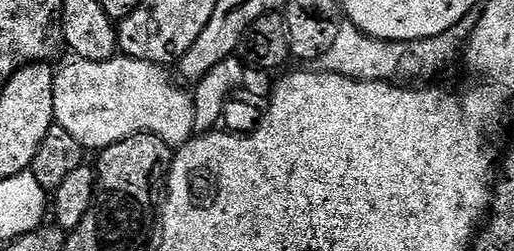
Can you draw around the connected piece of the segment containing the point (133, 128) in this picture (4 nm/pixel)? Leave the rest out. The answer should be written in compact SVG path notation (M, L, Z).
M116 55L105 59L104 61L85 61L82 59L71 59L68 65L58 66L55 74L55 82L53 83L53 111L55 112L55 124L59 125L65 131L69 131L69 135L73 135L73 139L77 139L82 143L84 150L91 151L102 151L110 147L113 143L118 141L124 141L127 137L132 137L138 133L152 133L161 138L166 145L172 147L182 147L191 140L192 137L196 136L197 130L195 126L194 117L194 96L190 92L183 90L169 74L163 70L162 64L154 61L142 61L136 57L128 57L126 55Z

